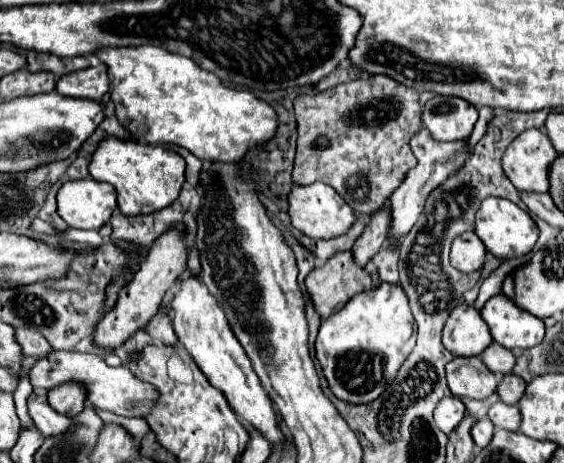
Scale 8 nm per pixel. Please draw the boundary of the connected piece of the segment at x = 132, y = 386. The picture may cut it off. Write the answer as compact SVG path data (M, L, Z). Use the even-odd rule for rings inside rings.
M53 351L49 357L39 359L31 369L29 369L29 379L33 387L45 387L53 389L61 383L67 381L81 381L87 385L89 395L87 399L91 401L93 407L111 411L121 417L141 417L145 419L147 413L153 409L153 403L157 401L157 389L149 387L149 383L137 379L133 371L127 365L121 367L109 367L103 357L93 355L93 353L67 353L67 351Z

